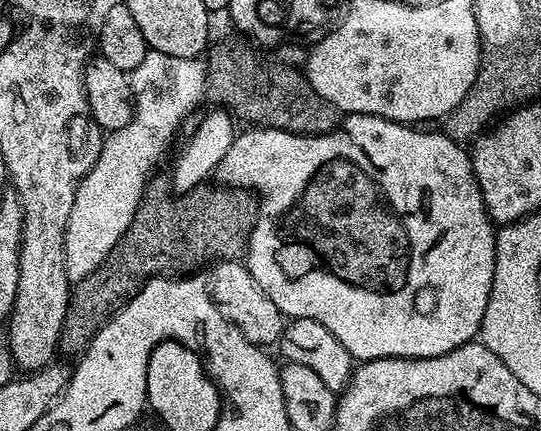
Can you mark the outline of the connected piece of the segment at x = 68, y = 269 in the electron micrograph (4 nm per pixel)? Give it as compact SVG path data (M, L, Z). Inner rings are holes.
M148 49L137 68L129 72L134 115L123 128L110 131L105 137L97 164L79 181L77 196L73 200L73 212L69 212L69 224L65 228L65 272L72 284L85 280L113 252L117 240L129 228L140 202L145 197L147 173L151 162L161 161L167 154L171 140L179 124L204 101L207 86L207 63L202 57L189 58L168 56L163 52Z

